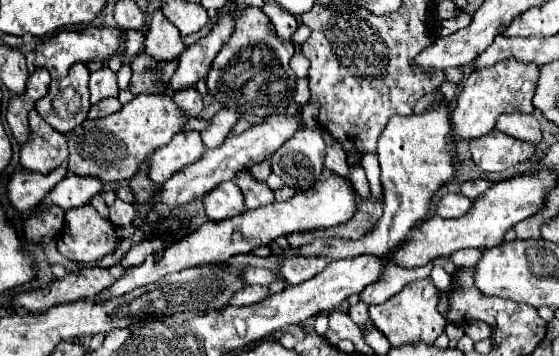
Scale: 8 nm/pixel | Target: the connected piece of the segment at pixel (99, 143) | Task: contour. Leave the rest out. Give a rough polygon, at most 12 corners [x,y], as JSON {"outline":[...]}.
{"outline":[[137,95],[69,133],[67,169],[131,179],[189,117],[169,95]]}

